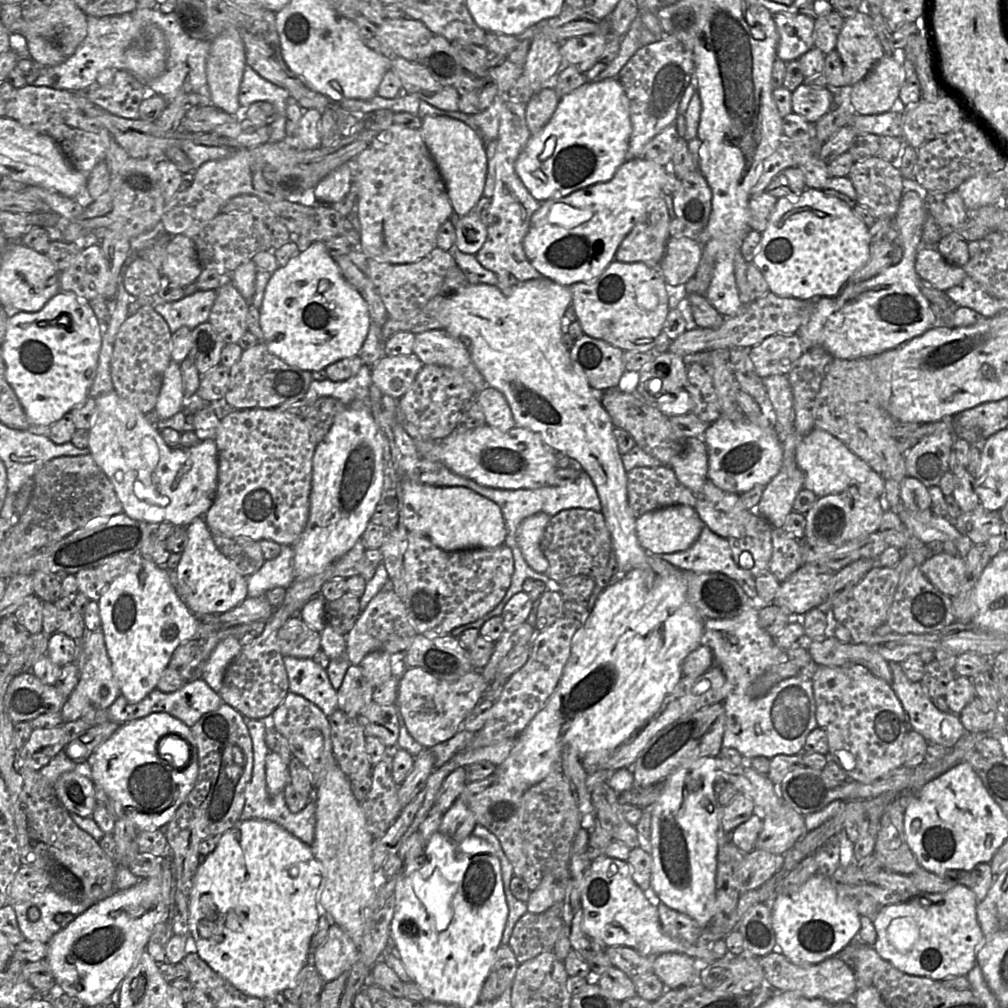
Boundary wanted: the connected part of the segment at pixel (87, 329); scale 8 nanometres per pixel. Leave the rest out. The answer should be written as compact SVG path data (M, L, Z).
M60 291L52 297L46 305L38 312L10 312L8 316L7 330L4 341L1 344L1 351L6 366L6 380L14 390L18 397L24 411L32 425L32 427L48 428L56 421L60 420L65 414L70 413L71 410L84 403L89 398L89 392L94 382L99 354L102 345L102 327L96 317L89 301L80 299L73 292Z

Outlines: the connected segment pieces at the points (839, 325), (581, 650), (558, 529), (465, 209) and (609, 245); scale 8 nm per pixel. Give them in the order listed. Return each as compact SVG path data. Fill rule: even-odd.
M920 188L904 190L894 217L899 230L898 243L902 248L900 262L868 280L846 283L836 296L817 298L809 321L796 332L803 352L822 346L833 358L873 357L922 335L931 327L931 303L919 288L921 278L915 270L927 217L924 194Z
M649 565L641 566L625 573L620 581L609 585L599 595L583 627L576 632L573 638L570 658L554 693L544 708L535 715L527 727L516 737L513 749L502 764L497 766L494 774L497 774L507 787L524 794L529 787L539 783L555 770L561 770L561 756L566 745L575 748L581 759L589 753L599 751L612 752L615 750L658 711L665 697L674 690L679 680L683 677L683 660L703 642L703 622L704 619L689 602L686 594L686 584L680 576L661 576L655 573Z
M573 508L560 511L550 518L541 540L541 549L549 563L545 574L560 583L572 576L598 576L608 564L612 539L601 512Z
M425 116L420 133L434 160L453 210L460 217L469 214L482 197L487 175L487 155L482 136L466 123L448 116Z
M643 157L627 159L610 180L542 202L532 215L529 230L523 239L527 258L541 275L564 286L594 280L615 260L618 247L634 226L645 220L649 205L664 194L662 186L668 171L670 167Z

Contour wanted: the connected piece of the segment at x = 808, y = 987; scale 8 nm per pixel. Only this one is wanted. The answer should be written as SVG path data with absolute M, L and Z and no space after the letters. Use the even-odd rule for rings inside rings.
M779 950L759 958L764 974L765 983L775 991L793 991L809 999L823 999L830 1003L842 1003L853 1000L857 983L853 969L838 955L830 957L815 965L795 965Z

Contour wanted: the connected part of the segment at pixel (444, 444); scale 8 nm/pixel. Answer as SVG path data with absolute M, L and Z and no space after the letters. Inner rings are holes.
M489 425L468 430L466 432L452 432L443 439L428 440L423 437L413 438L418 452L431 461L438 461L457 475L475 481L479 485L506 489L537 489L548 486L549 476L556 468L556 452L543 442L540 435L533 431L514 427L507 432L501 432Z

